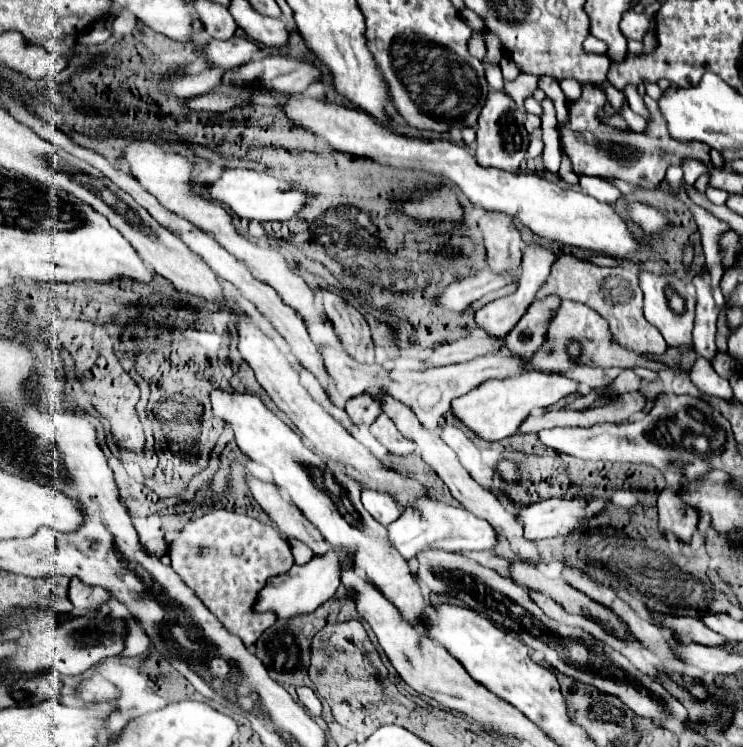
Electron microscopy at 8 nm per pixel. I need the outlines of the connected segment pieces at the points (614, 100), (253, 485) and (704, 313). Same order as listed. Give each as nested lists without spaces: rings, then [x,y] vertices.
[[[606,86],[606,96],[608,96],[608,102],[620,112],[620,106],[622,106],[622,102],[624,102],[624,94],[620,92],[620,90],[616,90],[614,86]]]
[[[250,478],[250,490],[252,496],[258,500],[258,504],[266,510],[266,514],[274,520],[278,530],[288,538],[298,538],[304,544],[308,544],[316,556],[324,554],[332,546],[322,538],[318,528],[310,524],[302,512],[280,494],[280,490],[274,484],[260,482],[256,478]]]
[[[696,276],[696,322],[694,322],[694,348],[696,354],[704,356],[706,360],[714,360],[718,354],[718,348],[714,344],[716,338],[716,320],[720,316],[720,310],[712,298],[712,288],[706,278]]]

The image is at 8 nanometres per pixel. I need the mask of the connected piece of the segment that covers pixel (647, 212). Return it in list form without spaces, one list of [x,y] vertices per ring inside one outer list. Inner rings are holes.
[[[632,204],[630,206],[630,220],[634,220],[636,224],[640,224],[646,230],[646,234],[656,232],[656,230],[668,226],[668,222],[662,216],[662,212],[654,210],[650,206],[644,206],[644,204]]]

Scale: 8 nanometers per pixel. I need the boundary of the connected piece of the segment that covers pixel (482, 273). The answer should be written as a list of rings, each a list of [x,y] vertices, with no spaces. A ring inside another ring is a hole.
[[[478,270],[472,276],[466,278],[456,278],[454,282],[450,282],[436,298],[436,304],[440,308],[448,308],[448,310],[464,310],[466,304],[480,300],[482,296],[496,292],[504,286],[508,286],[512,282],[512,276],[508,274],[492,274],[490,270]]]

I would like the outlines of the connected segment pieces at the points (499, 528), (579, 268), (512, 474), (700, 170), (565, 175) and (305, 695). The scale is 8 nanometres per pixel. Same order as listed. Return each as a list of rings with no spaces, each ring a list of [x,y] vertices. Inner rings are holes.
[[[390,396],[382,398],[382,402],[384,402],[384,412],[388,412],[388,416],[396,422],[398,430],[400,430],[404,436],[408,436],[408,438],[412,438],[412,440],[416,442],[418,452],[420,452],[420,458],[422,458],[430,468],[434,468],[434,470],[438,472],[438,476],[446,482],[446,486],[450,488],[450,492],[454,494],[454,498],[456,498],[468,512],[472,512],[472,514],[478,516],[478,518],[484,518],[498,534],[502,534],[504,538],[508,538],[510,548],[512,548],[516,554],[520,554],[520,558],[522,558],[524,562],[536,562],[536,560],[538,560],[536,544],[530,542],[530,540],[526,540],[526,538],[522,536],[522,526],[514,520],[514,516],[512,516],[510,512],[504,510],[504,506],[500,504],[500,500],[496,498],[496,494],[490,494],[488,490],[484,490],[484,488],[470,476],[470,472],[458,462],[456,452],[452,452],[452,448],[448,448],[448,444],[444,444],[444,440],[440,440],[440,436],[438,436],[436,432],[424,430],[424,428],[418,424],[414,412],[412,412],[408,406],[396,402],[396,400],[390,398]]]
[[[560,254],[556,258],[556,264],[552,264],[548,282],[544,284],[544,288],[540,288],[540,292],[536,292],[538,298],[544,298],[548,294],[558,294],[562,300],[582,302],[600,312],[610,322],[610,330],[618,338],[618,342],[636,352],[660,356],[668,350],[660,330],[652,326],[642,314],[642,290],[638,286],[638,274],[632,270],[598,268],[572,254]]]
[[[502,460],[502,462],[498,462],[498,464],[496,464],[496,470],[498,470],[506,480],[518,478],[518,468],[516,468],[516,464],[514,464],[512,460]]]
[[[690,160],[690,162],[686,162],[684,166],[682,166],[682,170],[684,170],[684,180],[686,180],[686,184],[694,184],[696,180],[698,180],[698,176],[700,174],[704,174],[704,166],[700,164],[700,162],[696,162],[696,160]]]
[[[564,158],[562,164],[560,164],[560,178],[562,178],[566,184],[572,184],[572,186],[578,184],[578,176],[570,170],[570,162],[568,162],[566,158]]]
[[[296,688],[296,694],[298,694],[298,702],[304,704],[312,716],[320,716],[322,714],[322,704],[318,700],[318,696],[314,694],[312,688]]]

